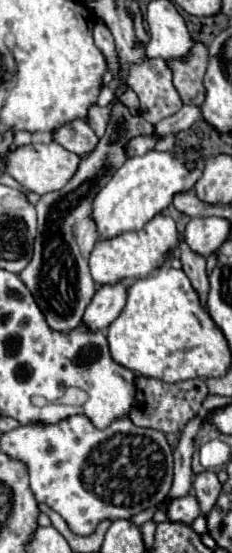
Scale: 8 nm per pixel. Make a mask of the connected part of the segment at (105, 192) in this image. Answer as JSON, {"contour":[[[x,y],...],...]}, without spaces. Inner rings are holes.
{"contour":[[[188,149],[184,159],[176,159],[172,153],[158,153],[158,151],[148,151],[142,157],[130,157],[126,163],[114,173],[110,183],[98,191],[94,197],[94,207],[90,217],[96,223],[96,231],[102,239],[112,239],[118,237],[126,231],[140,231],[154,215],[162,213],[172,203],[172,197],[180,191],[194,189],[198,177],[202,175],[202,155],[196,153],[194,149]],[[186,161],[194,161],[196,169],[188,171],[184,167]]]}

